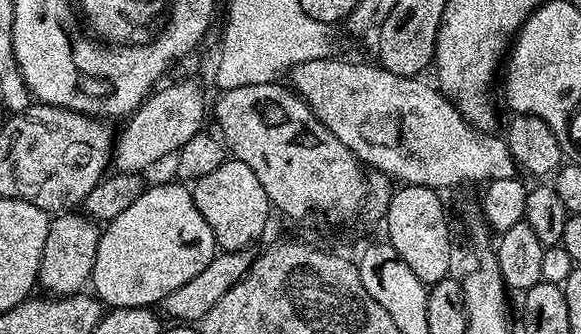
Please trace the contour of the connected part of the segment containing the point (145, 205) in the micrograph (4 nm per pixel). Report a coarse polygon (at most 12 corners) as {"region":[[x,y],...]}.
{"region":[[184,184],[102,228],[91,289],[156,306],[217,256]]}

